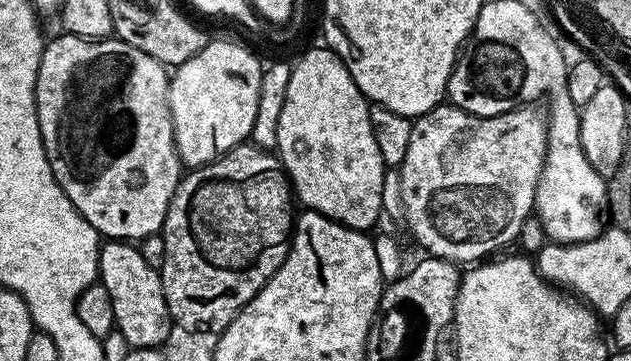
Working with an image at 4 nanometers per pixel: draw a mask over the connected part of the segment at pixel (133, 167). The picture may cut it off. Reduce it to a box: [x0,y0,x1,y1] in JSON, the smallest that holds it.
[34,32,184,243]

